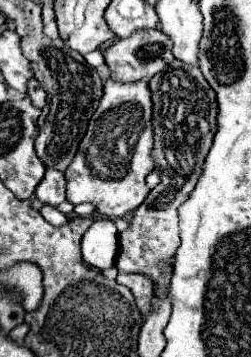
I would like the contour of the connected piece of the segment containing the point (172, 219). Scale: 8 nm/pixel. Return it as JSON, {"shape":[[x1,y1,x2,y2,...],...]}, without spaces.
{"shape":[[173,60,165,70,149,82,153,94,153,128,155,152,153,158,161,170,161,182,151,190,147,200,135,210,129,228,119,233,119,256,115,266,125,274,143,274,153,282,151,310,157,310,159,298,165,296,171,280,169,266,179,248,179,218,177,208,191,196,195,182,203,172,207,152,217,132,217,100,213,88,203,78,197,66]]}

